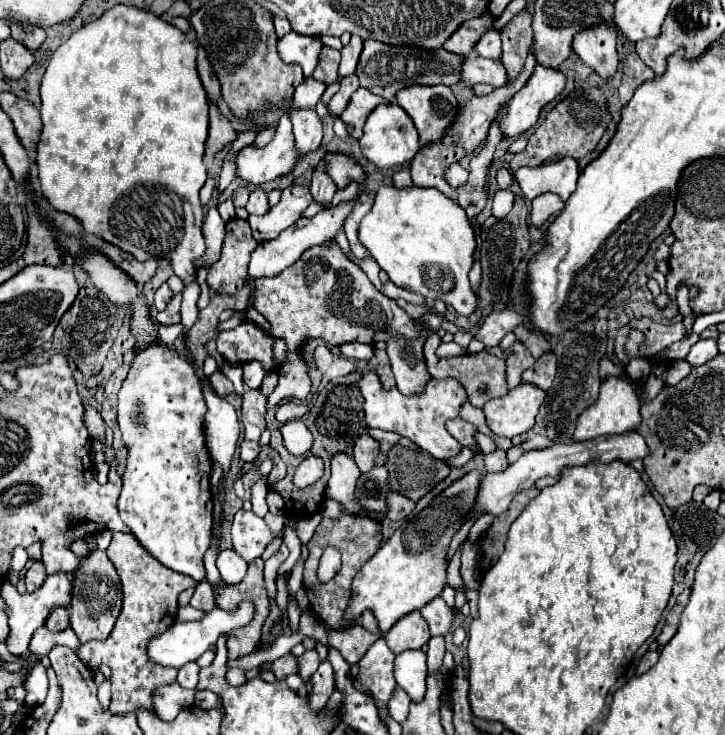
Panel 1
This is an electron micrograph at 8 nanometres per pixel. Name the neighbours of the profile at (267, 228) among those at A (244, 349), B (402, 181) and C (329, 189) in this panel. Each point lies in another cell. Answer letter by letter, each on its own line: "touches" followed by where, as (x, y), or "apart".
A: apart
B: apart
C: touches (311, 195)

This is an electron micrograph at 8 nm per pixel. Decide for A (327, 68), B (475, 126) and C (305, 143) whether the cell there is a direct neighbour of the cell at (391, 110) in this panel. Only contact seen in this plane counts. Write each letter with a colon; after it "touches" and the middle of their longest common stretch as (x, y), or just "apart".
A: apart
B: touches (415, 154)
C: apart

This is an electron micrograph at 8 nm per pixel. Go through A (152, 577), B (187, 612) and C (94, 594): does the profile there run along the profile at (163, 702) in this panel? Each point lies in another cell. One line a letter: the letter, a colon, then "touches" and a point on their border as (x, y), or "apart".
A: touches (155, 691)
B: apart
C: apart

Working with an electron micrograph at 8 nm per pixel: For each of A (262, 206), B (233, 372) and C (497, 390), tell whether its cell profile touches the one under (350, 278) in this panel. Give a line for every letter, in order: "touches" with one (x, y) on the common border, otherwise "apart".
A: apart
B: apart
C: touches (424, 361)

